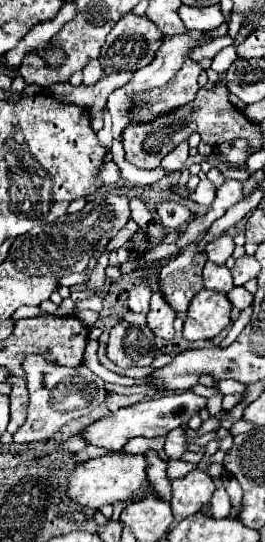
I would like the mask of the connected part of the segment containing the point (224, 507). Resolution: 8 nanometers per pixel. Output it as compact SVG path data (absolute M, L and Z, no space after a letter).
M215 489L213 493L213 505L205 509L205 513L213 513L213 517L227 517L231 511L231 501L225 489Z

